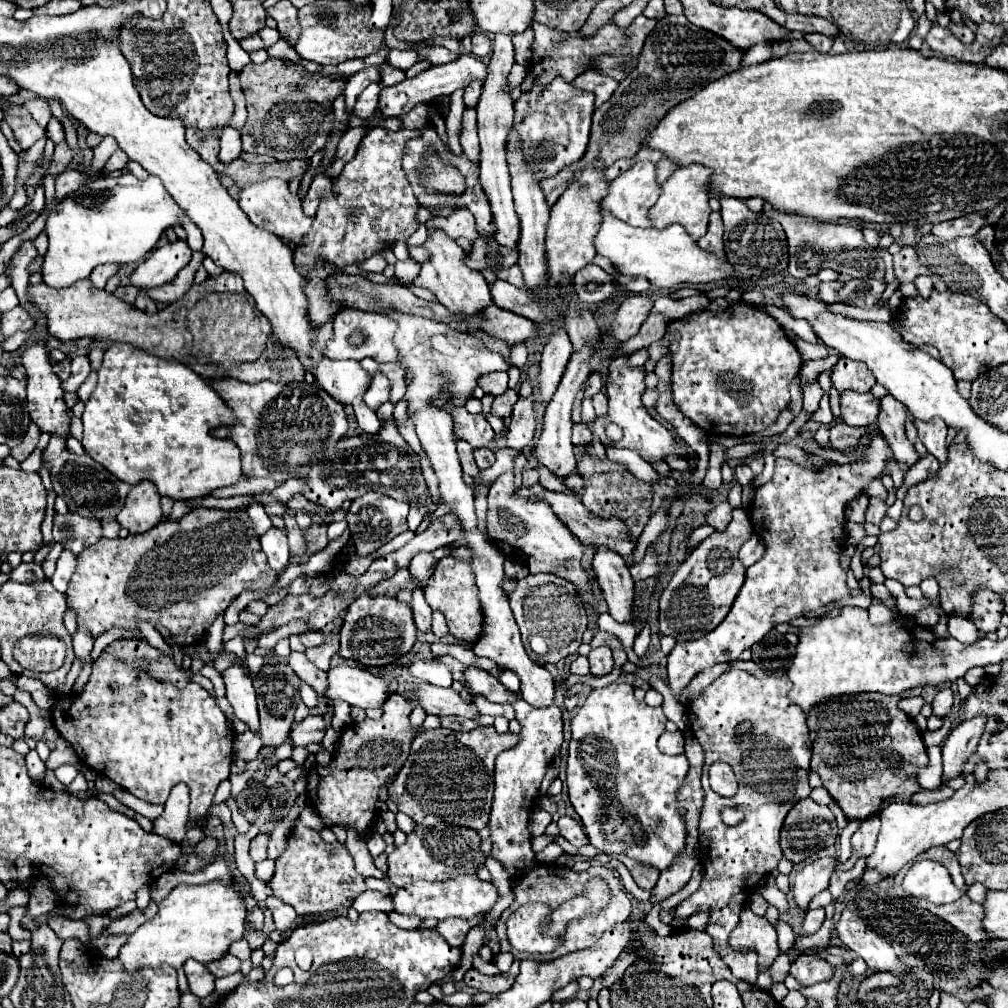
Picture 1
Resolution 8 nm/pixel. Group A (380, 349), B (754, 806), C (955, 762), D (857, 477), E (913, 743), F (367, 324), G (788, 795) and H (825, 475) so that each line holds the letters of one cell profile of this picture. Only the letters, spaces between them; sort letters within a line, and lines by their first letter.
A F
B G
C
D H
E

